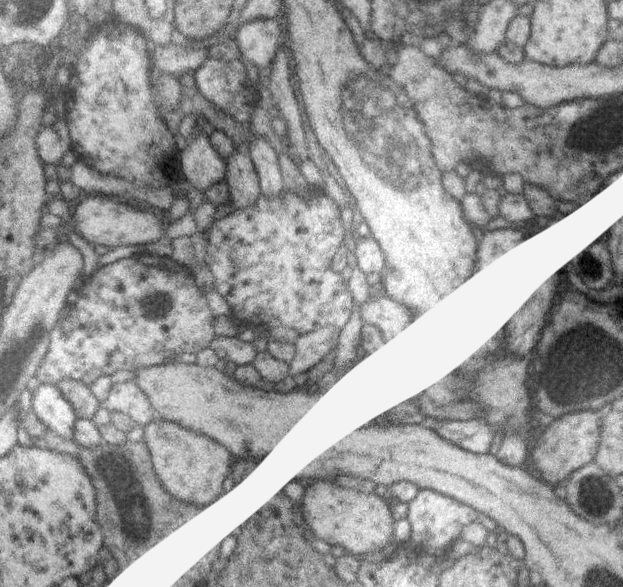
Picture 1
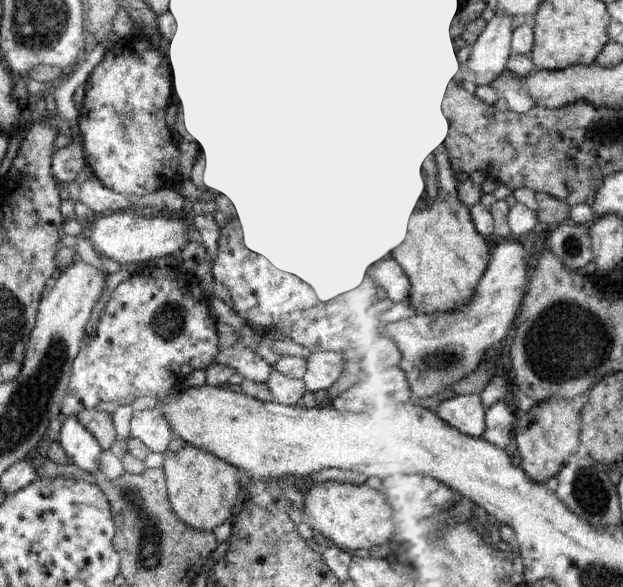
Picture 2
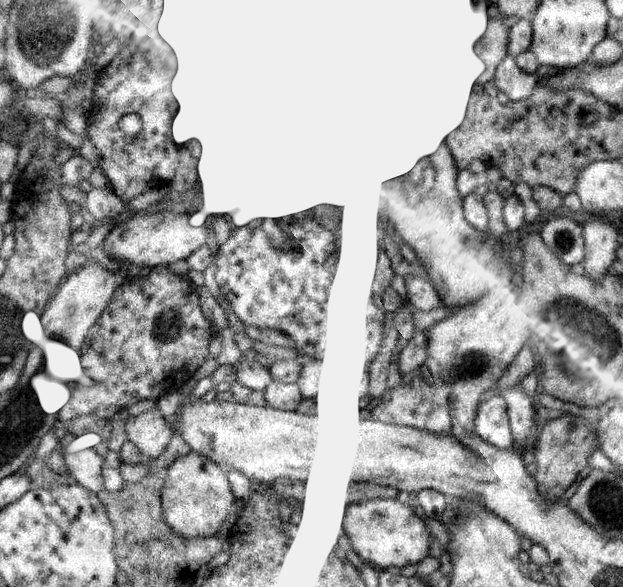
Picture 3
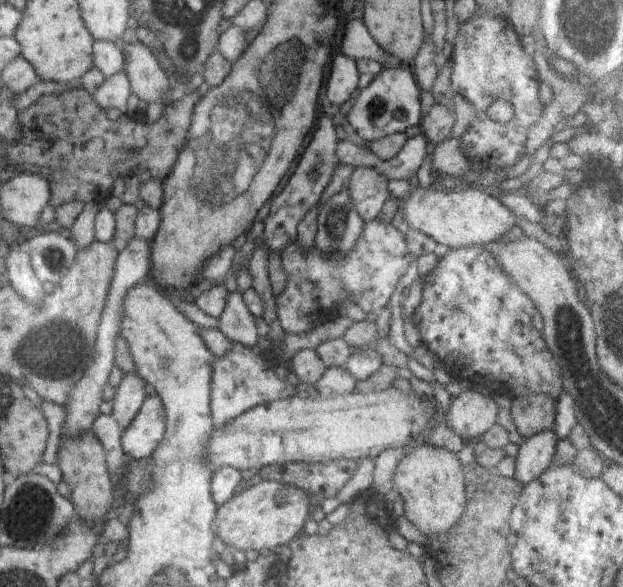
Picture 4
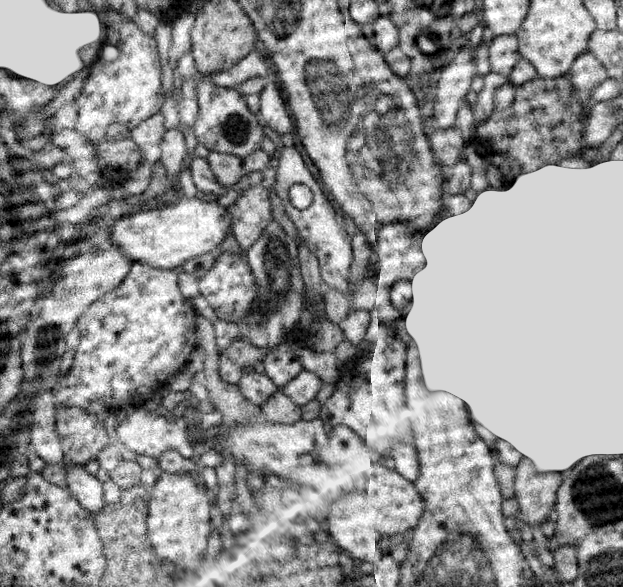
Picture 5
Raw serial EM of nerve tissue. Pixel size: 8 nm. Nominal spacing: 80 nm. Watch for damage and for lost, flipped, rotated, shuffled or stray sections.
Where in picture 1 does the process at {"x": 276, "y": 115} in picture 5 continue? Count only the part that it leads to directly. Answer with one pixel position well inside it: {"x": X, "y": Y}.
{"x": 259, "y": 41}

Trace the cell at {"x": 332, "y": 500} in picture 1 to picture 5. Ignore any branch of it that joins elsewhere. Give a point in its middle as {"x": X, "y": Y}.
{"x": 378, "y": 499}

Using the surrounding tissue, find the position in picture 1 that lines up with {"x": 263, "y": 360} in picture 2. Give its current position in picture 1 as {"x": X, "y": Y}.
{"x": 252, "y": 344}

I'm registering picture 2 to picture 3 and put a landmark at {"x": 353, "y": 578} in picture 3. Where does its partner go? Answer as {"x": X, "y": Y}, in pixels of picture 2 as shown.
{"x": 320, "y": 564}

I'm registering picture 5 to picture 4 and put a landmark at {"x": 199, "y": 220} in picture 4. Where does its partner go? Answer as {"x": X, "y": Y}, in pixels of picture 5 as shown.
{"x": 414, "y": 209}

